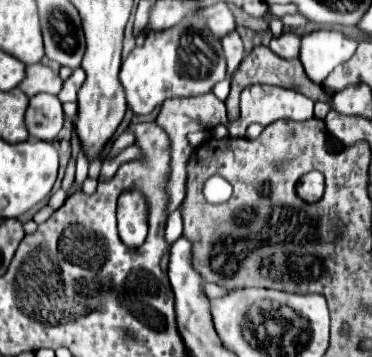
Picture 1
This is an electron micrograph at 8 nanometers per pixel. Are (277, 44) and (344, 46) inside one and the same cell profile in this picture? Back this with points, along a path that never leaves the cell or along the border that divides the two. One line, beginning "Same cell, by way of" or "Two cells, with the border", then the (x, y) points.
Two cells, with the border (298, 58), (301, 49), (302, 34)

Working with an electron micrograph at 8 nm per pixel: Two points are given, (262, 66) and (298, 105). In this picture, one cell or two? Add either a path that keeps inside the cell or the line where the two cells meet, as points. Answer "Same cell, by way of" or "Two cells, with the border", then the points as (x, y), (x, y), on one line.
Two cells, with the border (230, 121), (237, 121), (239, 119), (241, 92), (252, 85), (273, 85), (290, 88), (291, 90), (301, 92), (301, 94), (315, 101)

